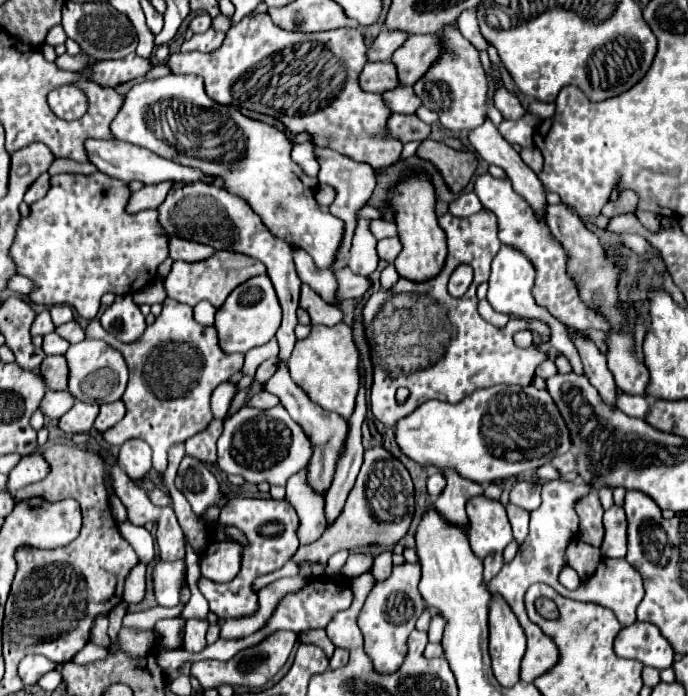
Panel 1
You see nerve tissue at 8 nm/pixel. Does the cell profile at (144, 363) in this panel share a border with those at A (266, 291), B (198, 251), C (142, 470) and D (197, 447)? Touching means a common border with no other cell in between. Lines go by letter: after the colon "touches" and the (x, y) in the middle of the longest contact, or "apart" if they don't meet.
A: touches (221, 347)
B: apart
C: touches (145, 442)
D: touches (199, 432)

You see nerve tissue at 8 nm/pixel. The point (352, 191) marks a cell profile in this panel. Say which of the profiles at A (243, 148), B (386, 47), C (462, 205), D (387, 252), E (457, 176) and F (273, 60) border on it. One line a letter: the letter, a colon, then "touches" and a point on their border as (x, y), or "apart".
A: touches (341, 237)
B: apart
C: apart
D: apart
E: apart
F: touches (346, 155)

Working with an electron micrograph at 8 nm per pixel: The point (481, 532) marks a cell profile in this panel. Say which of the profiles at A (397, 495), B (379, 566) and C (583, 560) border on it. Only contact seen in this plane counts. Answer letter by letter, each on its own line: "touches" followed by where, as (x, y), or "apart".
A: apart
B: apart
C: apart

